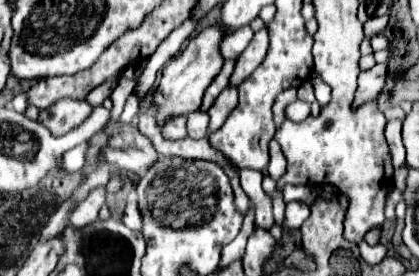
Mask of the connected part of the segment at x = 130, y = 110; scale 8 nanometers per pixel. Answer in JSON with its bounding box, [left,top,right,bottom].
[119,92,138,123]

